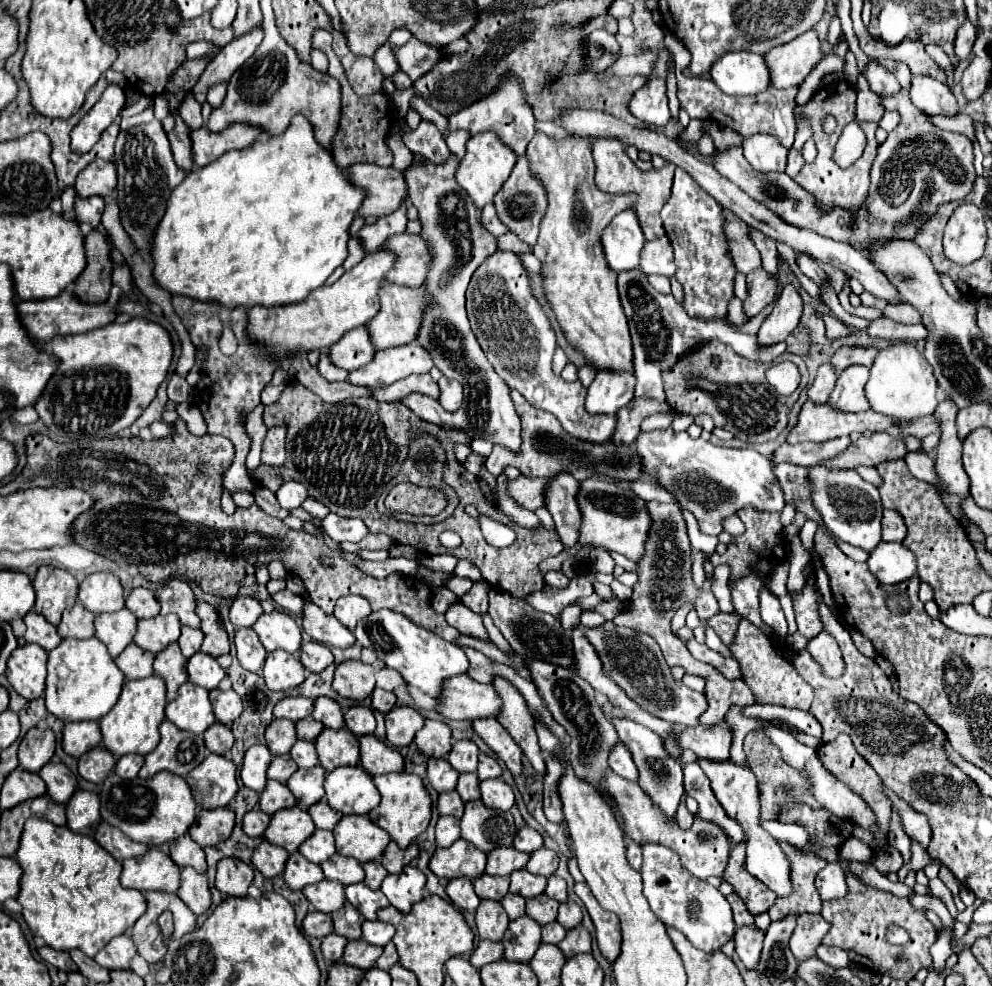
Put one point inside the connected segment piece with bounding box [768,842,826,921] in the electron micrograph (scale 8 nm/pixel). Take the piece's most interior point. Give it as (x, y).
(805, 866)

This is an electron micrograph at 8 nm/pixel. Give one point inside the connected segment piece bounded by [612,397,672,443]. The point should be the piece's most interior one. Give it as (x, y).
(630, 416)

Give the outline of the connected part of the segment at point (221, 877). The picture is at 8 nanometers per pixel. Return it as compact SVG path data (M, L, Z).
M228 857L226 861L218 861L216 887L224 895L234 895L234 897L246 895L252 879L254 879L254 871L244 861L238 861L234 857Z

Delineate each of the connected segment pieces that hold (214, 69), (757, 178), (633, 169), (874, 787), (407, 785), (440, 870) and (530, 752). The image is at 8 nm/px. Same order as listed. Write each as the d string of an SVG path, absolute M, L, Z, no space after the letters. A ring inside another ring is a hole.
M254 27L248 33L236 37L234 41L230 41L226 47L222 47L222 51L206 67L206 71L202 73L202 77L198 79L198 83L192 88L196 101L204 103L206 101L206 91L208 91L210 85L230 79L232 73L236 69L240 69L240 65L258 49L262 39L264 39L264 29Z
M906 91L894 97L884 97L884 107L900 113L900 125L896 131L888 135L888 139L882 145L878 145L878 155L870 169L870 189L864 203L858 207L856 215L852 215L850 209L838 207L838 205L834 205L832 209L824 209L812 193L808 193L802 185L798 185L786 173L754 171L750 163L744 159L742 147L732 147L726 153L716 153L714 167L718 169L720 175L736 183L752 199L760 201L778 217L782 217L784 221L796 227L812 229L834 241L856 245L862 251L872 249L874 245L886 245L888 241L894 241L894 239L914 241L918 231L938 213L940 205L964 199L972 191L974 177L976 177L974 165L972 165L974 161L972 141L960 133L944 131L932 125L930 115L918 109L910 101ZM900 149L912 149L912 155L906 155L904 159L898 161L894 169L890 169L890 165L898 159ZM930 149L940 151L940 153L928 155ZM926 163L930 163L930 175L918 173L916 169L924 167ZM868 217L870 217L870 223L868 223Z
M592 137L590 143L592 143L592 157L596 163L596 185L608 193L630 193L630 191L638 193L638 201L634 205L634 211L638 213L638 219L640 219L640 225L642 225L646 239L654 241L654 239L662 237L664 229L662 229L662 221L660 221L660 209L670 197L676 165L666 161L662 169L652 169L648 173L640 173L640 169L628 157L624 150L625 147L620 141Z
M844 733L838 737L838 741L834 741L834 743L824 743L824 745L818 749L818 757L822 759L824 767L826 767L830 773L834 773L840 781L844 781L846 785L850 785L856 793L860 793L860 795L868 801L868 805L872 807L872 811L876 813L876 817L878 817L878 821L880 821L880 833L874 833L874 837L876 837L876 841L878 841L878 851L884 849L884 847L888 845L888 819L890 819L892 803L890 803L890 797L886 797L884 791L882 791L884 785L882 781L878 779L878 773L876 773L876 771L870 767L870 763L854 749L850 737L844 735Z
M408 773L378 775L374 777L374 785L378 787L382 801L376 809L372 809L370 821L388 831L388 835L398 843L400 849L406 849L422 831L426 831L432 813L432 799L418 775L408 775Z
M458 839L450 847L438 847L428 867L438 879L450 881L456 877L468 877L474 881L484 873L486 855L468 841Z
M494 677L494 687L498 689L498 695L504 701L498 721L506 727L506 731L512 735L512 739L518 743L518 747L524 751L524 755L532 763L534 771L544 775L546 763L544 763L542 751L538 747L538 737L534 733L534 717L528 711L526 701L516 691L516 687L512 683L508 683L506 679Z

